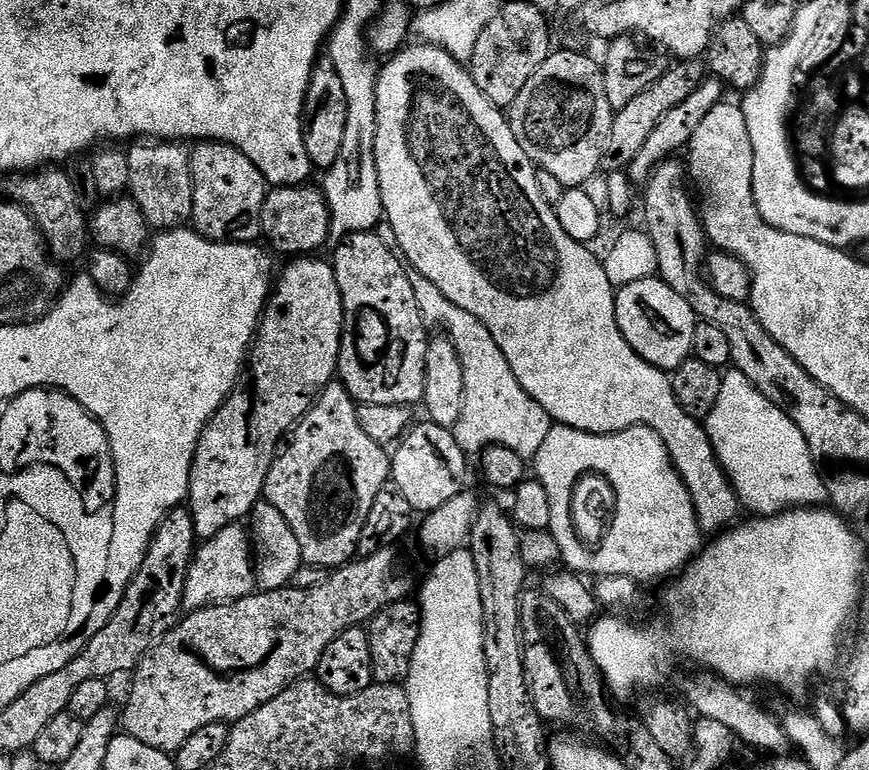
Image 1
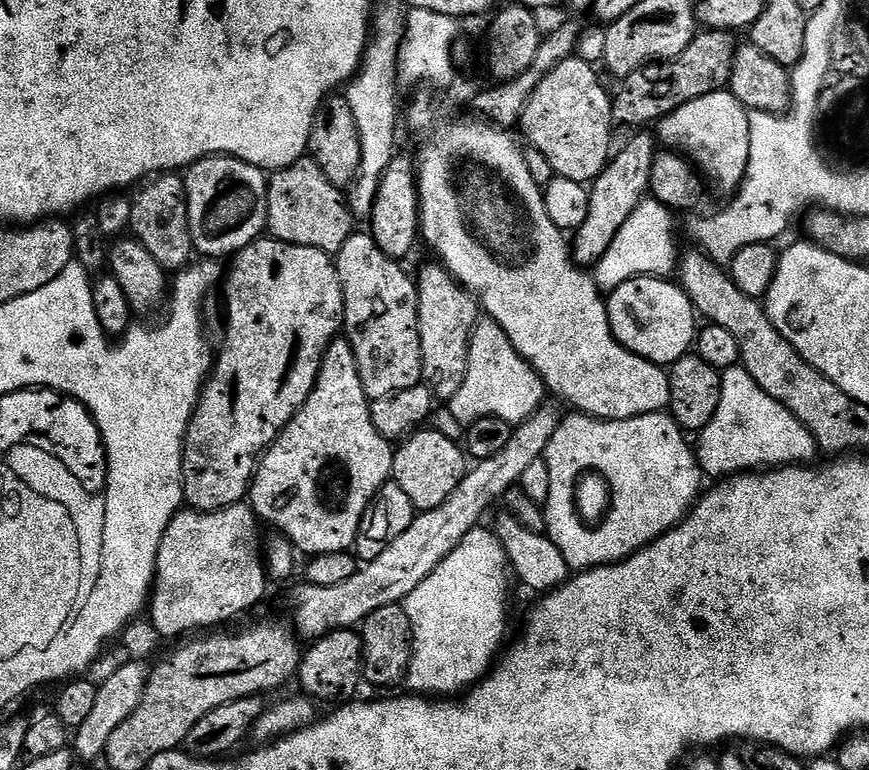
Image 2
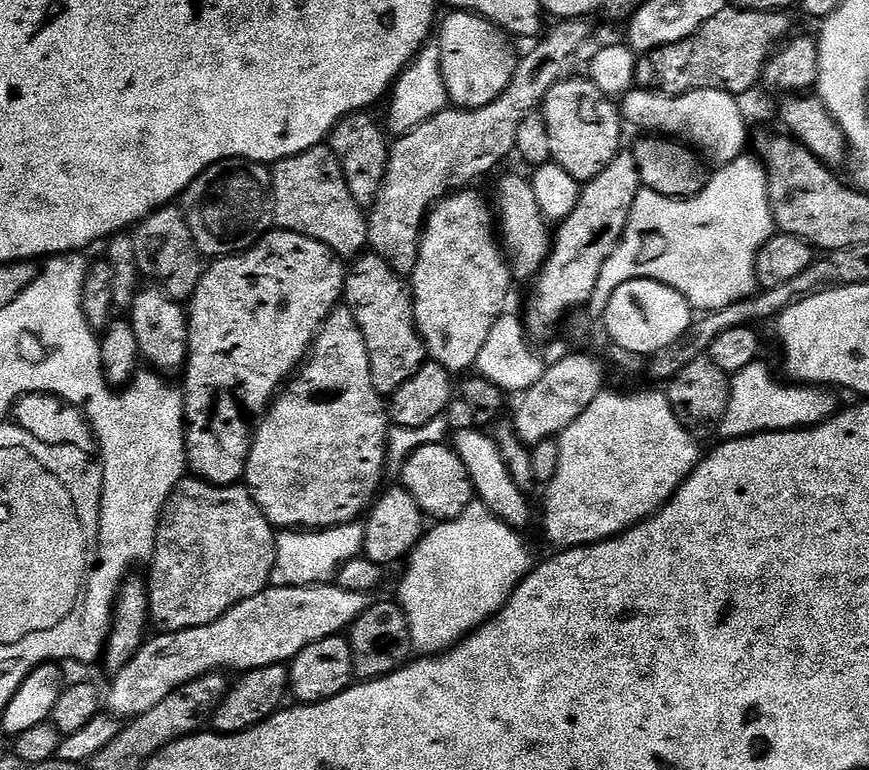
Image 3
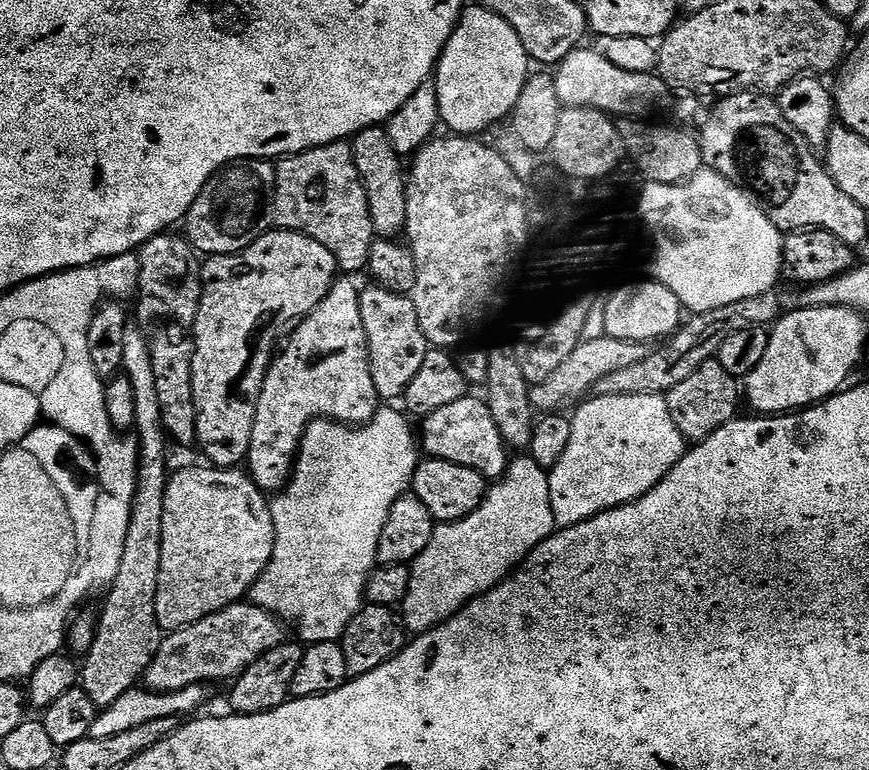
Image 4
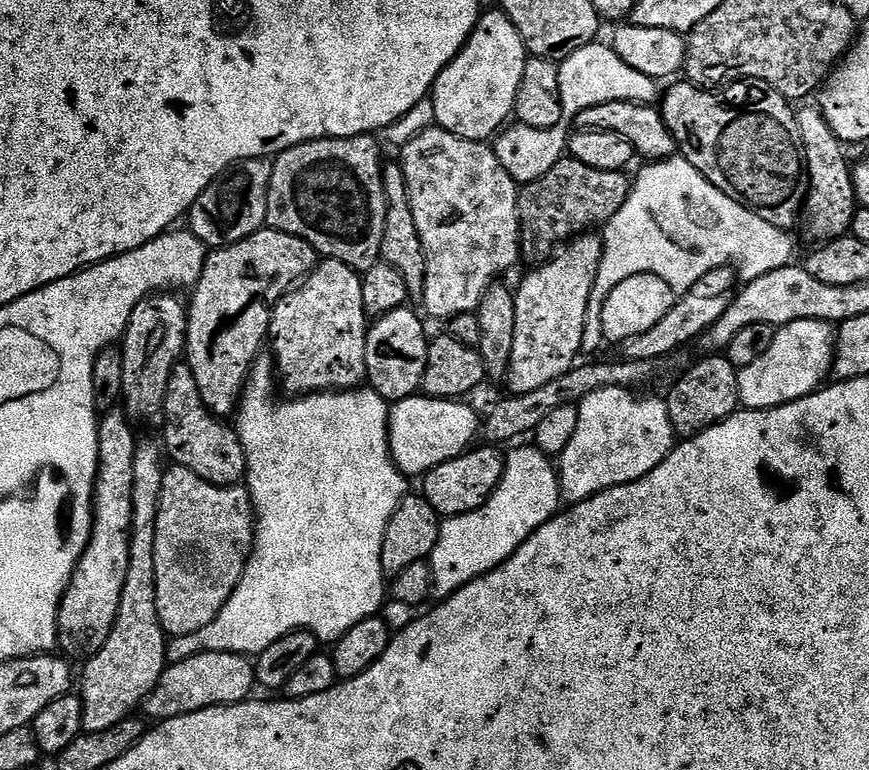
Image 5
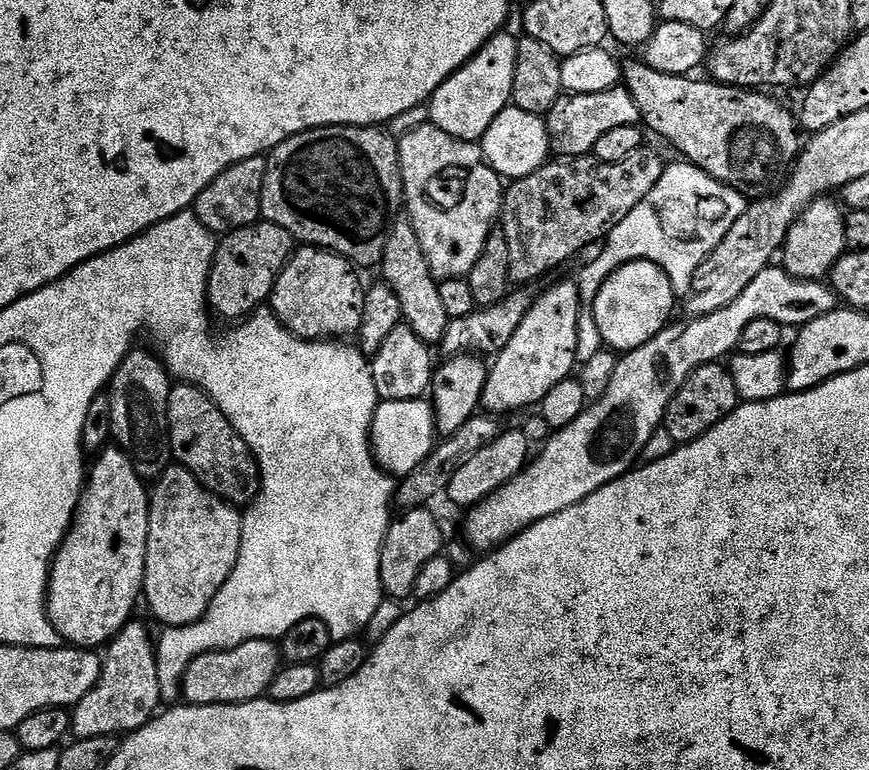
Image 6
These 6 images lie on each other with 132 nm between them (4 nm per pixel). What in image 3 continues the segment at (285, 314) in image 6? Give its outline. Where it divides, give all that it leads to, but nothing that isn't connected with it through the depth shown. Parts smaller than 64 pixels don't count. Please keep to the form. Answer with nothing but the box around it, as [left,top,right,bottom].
[243,306,390,530]

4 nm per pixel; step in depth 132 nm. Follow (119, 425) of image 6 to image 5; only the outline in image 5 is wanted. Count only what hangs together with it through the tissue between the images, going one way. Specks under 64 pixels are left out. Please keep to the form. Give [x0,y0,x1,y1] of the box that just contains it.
[122,294,188,421]

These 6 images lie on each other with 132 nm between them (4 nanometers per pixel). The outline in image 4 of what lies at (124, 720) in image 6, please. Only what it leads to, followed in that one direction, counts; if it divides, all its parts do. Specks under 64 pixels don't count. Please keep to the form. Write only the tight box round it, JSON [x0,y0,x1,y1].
[82,322,170,709]

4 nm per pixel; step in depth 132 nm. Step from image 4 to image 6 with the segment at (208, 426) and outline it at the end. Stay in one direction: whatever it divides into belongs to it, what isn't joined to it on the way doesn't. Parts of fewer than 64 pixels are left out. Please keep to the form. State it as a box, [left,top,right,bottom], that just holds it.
[208,222,294,322]

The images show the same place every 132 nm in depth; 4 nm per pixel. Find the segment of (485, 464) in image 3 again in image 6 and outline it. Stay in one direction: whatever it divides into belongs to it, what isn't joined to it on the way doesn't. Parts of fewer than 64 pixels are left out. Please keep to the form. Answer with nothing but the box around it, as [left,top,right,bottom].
[372,400,438,478]

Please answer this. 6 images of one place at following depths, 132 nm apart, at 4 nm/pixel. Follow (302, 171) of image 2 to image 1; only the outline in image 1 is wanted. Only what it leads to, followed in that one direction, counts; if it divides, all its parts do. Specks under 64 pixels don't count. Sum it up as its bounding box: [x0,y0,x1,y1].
[260,186,332,257]

